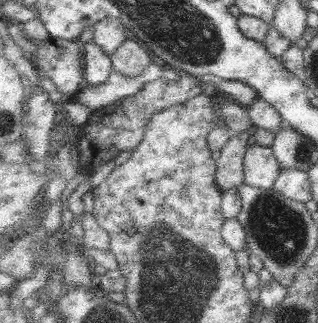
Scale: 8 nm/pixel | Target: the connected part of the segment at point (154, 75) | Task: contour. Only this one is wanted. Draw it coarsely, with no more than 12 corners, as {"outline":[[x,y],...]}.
{"outline":[[152,63],[138,78],[112,69],[106,83],[84,86],[72,99],[92,112],[164,79]]}

